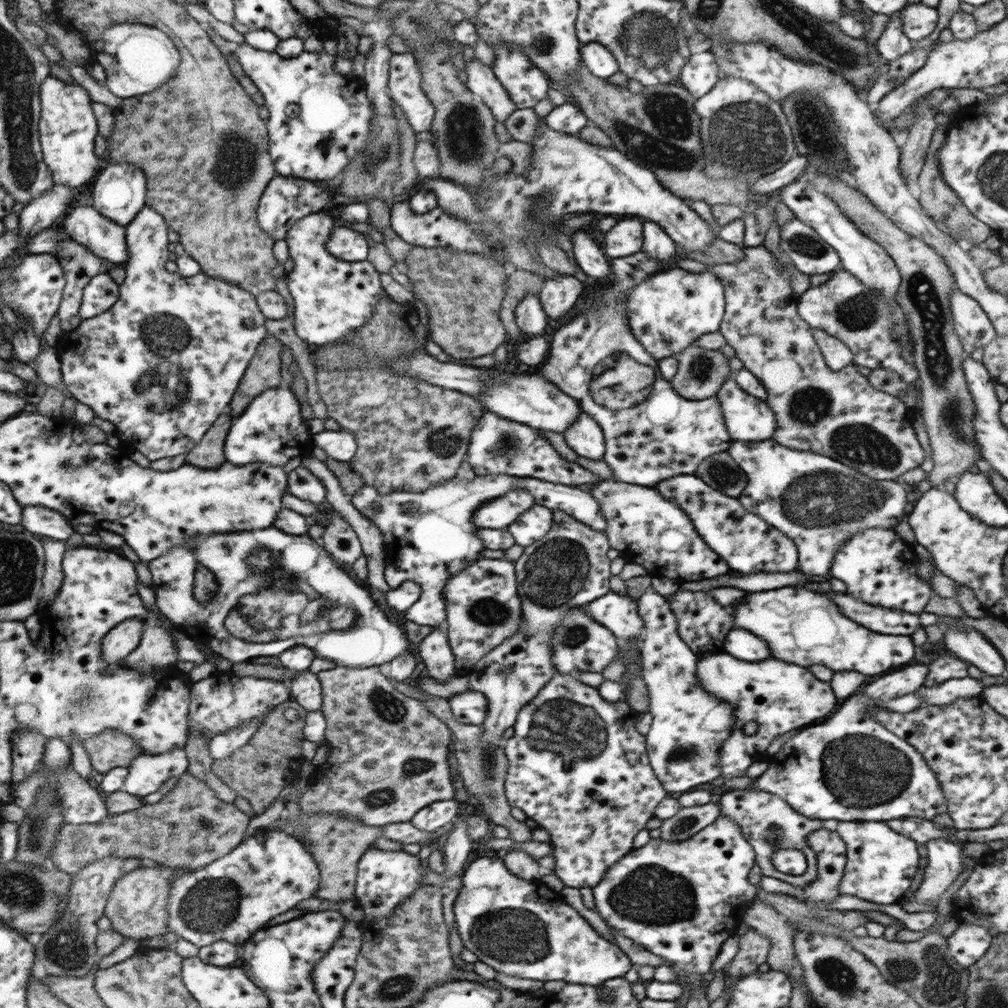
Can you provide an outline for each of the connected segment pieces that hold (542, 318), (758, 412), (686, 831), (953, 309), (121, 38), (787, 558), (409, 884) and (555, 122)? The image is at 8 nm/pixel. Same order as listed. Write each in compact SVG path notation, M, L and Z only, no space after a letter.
M526 294L522 298L516 306L515 320L524 337L548 335L551 322L542 309L538 295Z
M734 375L728 377L722 383L715 396L718 397L725 425L732 440L744 443L772 440L772 435L776 430L776 415L774 411L767 405L766 401L757 399L742 390L734 380Z
M711 802L692 807L680 807L672 818L662 820L659 837L670 842L688 840L712 824L720 814L721 809Z
M959 289L951 292L950 313L963 349L970 354L976 348L984 348L997 335L992 321L976 300Z
M121 22L113 24L92 44L94 60L107 72L108 90L126 99L160 89L178 73L181 53L178 46L162 29L144 23Z
M684 473L659 482L654 486L667 501L678 505L692 520L704 542L731 570L742 574L758 572L792 572L798 568L798 549L783 532L747 511L737 498L714 490L695 474Z
M371 847L362 855L357 864L355 898L364 908L364 922L374 924L382 916L392 916L394 909L413 896L423 886L424 868L418 856L406 851L384 851Z
M572 100L562 105L554 106L544 119L550 128L571 135L579 133L590 122L583 111Z

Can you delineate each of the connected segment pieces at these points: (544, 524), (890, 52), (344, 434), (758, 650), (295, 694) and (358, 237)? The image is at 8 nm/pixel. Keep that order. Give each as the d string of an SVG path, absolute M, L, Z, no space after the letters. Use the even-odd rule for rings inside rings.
M535 504L512 521L506 529L514 537L516 544L526 548L544 538L552 525L553 512L545 506Z
M896 12L890 16L887 27L876 42L875 48L882 58L892 62L910 52L913 44L914 42L903 33L901 18L899 12Z
M344 428L337 431L324 430L312 436L312 440L314 446L324 450L330 458L340 462L350 462L357 451L354 435L353 432Z
M732 630L726 636L726 644L724 644L726 652L738 660L746 660L746 662L758 662L765 660L770 656L770 648L766 642L762 642L758 636L752 636L746 630Z
M312 671L297 672L290 684L290 691L293 701L304 707L307 713L321 710L323 699L321 683Z
M344 227L334 229L326 242L326 250L329 250L330 254L351 263L366 260L369 248L364 234Z

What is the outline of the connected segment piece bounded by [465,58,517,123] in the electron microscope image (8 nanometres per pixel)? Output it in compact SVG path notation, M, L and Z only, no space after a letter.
M476 58L465 64L465 70L468 74L467 87L490 107L498 122L504 123L517 108L494 71Z

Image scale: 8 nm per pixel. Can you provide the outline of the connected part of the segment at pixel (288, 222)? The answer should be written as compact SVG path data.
M276 175L274 176L274 179L269 182L268 186L266 186L266 190L264 190L264 193L262 194L261 204L258 206L257 210L258 224L261 224L262 231L265 231L266 234L270 235L275 242L283 240L285 239L286 234L288 234L288 230L290 230L300 218L304 218L304 216L312 213L324 211L324 207L330 202L333 196L334 193L327 188L324 182L300 179L294 176L286 177Z

